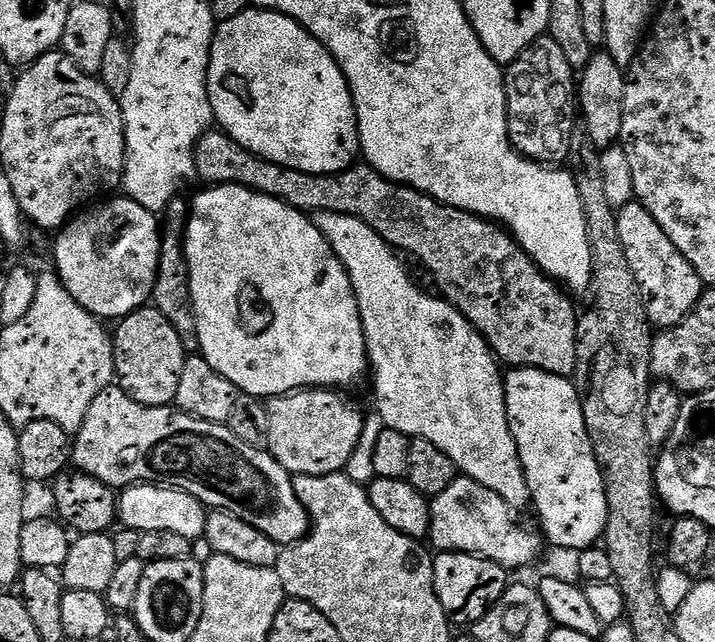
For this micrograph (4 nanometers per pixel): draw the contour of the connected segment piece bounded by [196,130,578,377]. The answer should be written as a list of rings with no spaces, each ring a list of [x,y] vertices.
[[[209,130],[196,144],[196,172],[208,186],[241,184],[267,196],[286,202],[291,208],[305,213],[341,212],[366,222],[393,249],[401,253],[413,252],[424,263],[424,268],[436,279],[439,295],[452,303],[488,341],[488,347],[505,365],[512,368],[537,368],[550,374],[571,377],[576,371],[576,326],[578,308],[572,305],[573,297],[522,250],[507,228],[466,210],[439,204],[417,188],[406,188],[379,176],[367,166],[353,166],[344,172],[329,176],[311,176],[286,166],[278,166],[246,151],[223,130]]]

